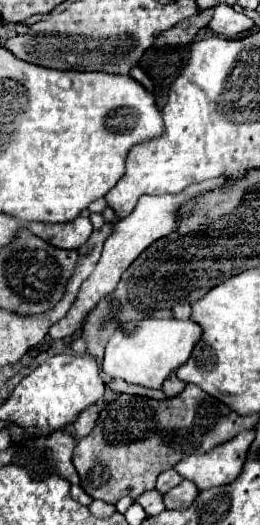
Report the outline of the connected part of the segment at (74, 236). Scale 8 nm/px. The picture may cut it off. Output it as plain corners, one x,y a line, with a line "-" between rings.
75,218
73,222
67,224
41,224
41,222
31,222
27,226
33,234
45,238
49,244
57,246
57,248
71,248
77,250
79,246
83,246
89,238
89,234
93,232
91,220
89,218

